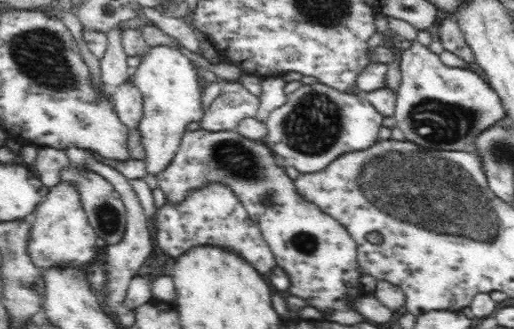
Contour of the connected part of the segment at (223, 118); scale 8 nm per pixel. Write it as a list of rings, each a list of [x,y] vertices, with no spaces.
[[[240,83],[221,85],[221,92],[210,108],[204,111],[201,127],[204,131],[235,131],[241,120],[256,118],[260,99]]]

